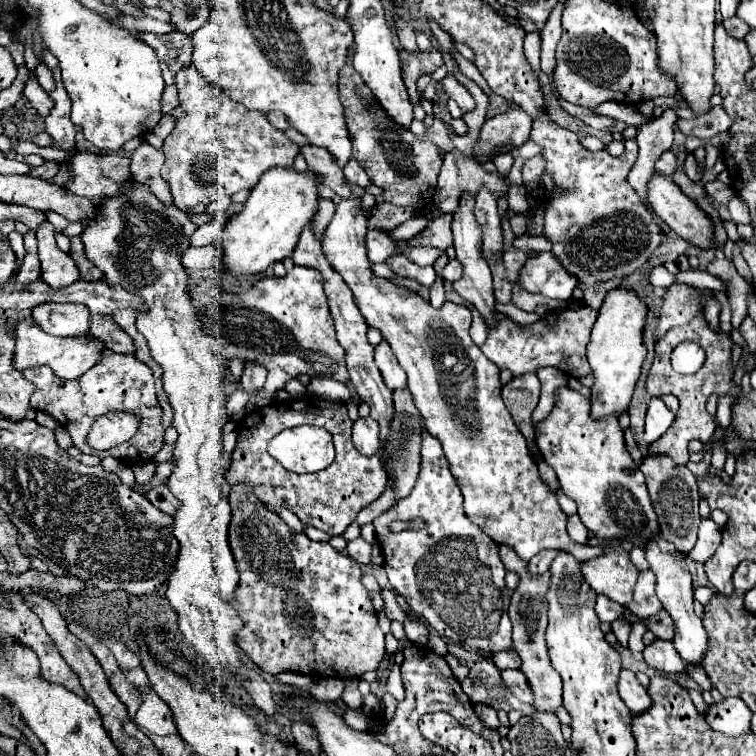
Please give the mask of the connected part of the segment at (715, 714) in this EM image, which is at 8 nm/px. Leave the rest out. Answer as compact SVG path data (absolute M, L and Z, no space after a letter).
M724 698L724 702L710 706L706 722L722 734L740 736L750 732L750 718L752 710L740 698Z

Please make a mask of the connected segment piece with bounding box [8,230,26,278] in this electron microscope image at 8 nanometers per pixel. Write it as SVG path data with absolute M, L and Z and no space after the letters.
M16 230L8 234L8 240L10 240L10 246L12 246L12 250L14 250L16 258L18 258L18 266L16 266L14 274L12 274L12 278L16 278L16 276L18 276L18 272L20 272L20 266L22 266L22 258L24 258L26 250L24 250L24 242L22 242L22 234L18 234Z

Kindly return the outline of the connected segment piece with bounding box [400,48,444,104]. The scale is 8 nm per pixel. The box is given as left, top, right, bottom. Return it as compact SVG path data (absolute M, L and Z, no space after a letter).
M430 48L430 50L416 50L416 52L408 52L408 50L400 50L400 62L402 62L402 78L404 84L408 88L410 94L410 102L412 104L420 104L422 94L416 86L420 76L432 74L434 70L438 70L444 64L442 52L438 48Z

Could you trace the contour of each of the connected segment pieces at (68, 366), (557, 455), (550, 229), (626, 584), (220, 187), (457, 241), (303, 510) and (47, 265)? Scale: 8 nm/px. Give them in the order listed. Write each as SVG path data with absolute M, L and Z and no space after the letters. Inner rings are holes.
M26 318L22 322L18 322L16 326L16 332L14 332L14 338L16 338L16 354L14 354L14 366L18 370L26 370L28 366L50 366L54 370L54 374L58 378L64 378L64 380L74 380L78 376L82 376L86 370L90 370L92 366L98 364L100 356L104 354L106 350L106 344L90 334L86 336L72 336L72 338L66 338L66 336L50 336L46 334L36 322L34 318Z
M562 386L552 412L536 422L534 430L542 458L556 472L562 492L576 502L578 516L588 530L596 532L598 538L628 538L640 548L658 534L658 518L648 498L644 474L626 452L624 432L616 414L598 420L592 418L590 400Z
M546 112L534 120L530 138L544 148L546 172L556 180L556 190L566 190L566 194L550 202L544 216L544 236L554 244L552 254L580 282L598 284L626 278L650 258L664 238L670 238L662 234L656 216L644 206L626 180L636 162L636 140L626 140L626 150L620 158L610 156L606 150L590 152L574 132L560 128Z
M622 546L606 548L598 558L582 562L580 570L594 592L608 596L622 606L632 600L638 570Z
M194 64L188 68L182 68L180 74L174 76L176 88L180 92L180 106L186 110L186 116L182 116L174 128L174 132L164 140L164 156L166 162L160 170L162 178L170 184L174 204L180 210L192 210L196 204L212 204L214 200L230 198L238 190L252 190L258 182L258 178L274 168L274 166L292 166L296 154L300 148L278 128L274 128L264 112L258 110L248 110L246 106L232 102L226 94L222 94L216 86L210 86L202 74L196 70Z
M462 198L460 200L460 208L454 214L452 220L452 232L454 232L454 248L456 248L456 260L462 264L462 278L454 282L454 290L458 292L458 296L462 296L464 300L472 302L474 308L480 312L480 316L486 322L496 322L494 318L494 292L492 292L492 274L488 264L482 258L482 240L480 240L480 228L476 224L474 218L474 200L472 198Z
M302 398L294 402L272 402L264 408L258 408L250 414L246 414L236 424L236 448L232 452L232 466L226 474L228 484L244 482L256 490L256 496L276 508L288 508L294 512L306 526L314 526L318 530L324 530L330 536L340 536L344 530L356 520L358 512L372 504L386 486L386 474L380 462L376 462L376 456L362 456L356 452L352 438L352 420L348 418L346 404L330 402L322 398ZM292 426L322 426L332 434L334 446L336 446L336 458L326 468L326 472L314 472L314 474L296 474L288 472L280 462L272 460L272 456L266 452L268 442L280 434L284 428Z
M42 222L38 228L38 256L42 262L42 280L52 288L68 286L80 278L80 272L74 260L64 254L54 240L54 226L50 222Z

